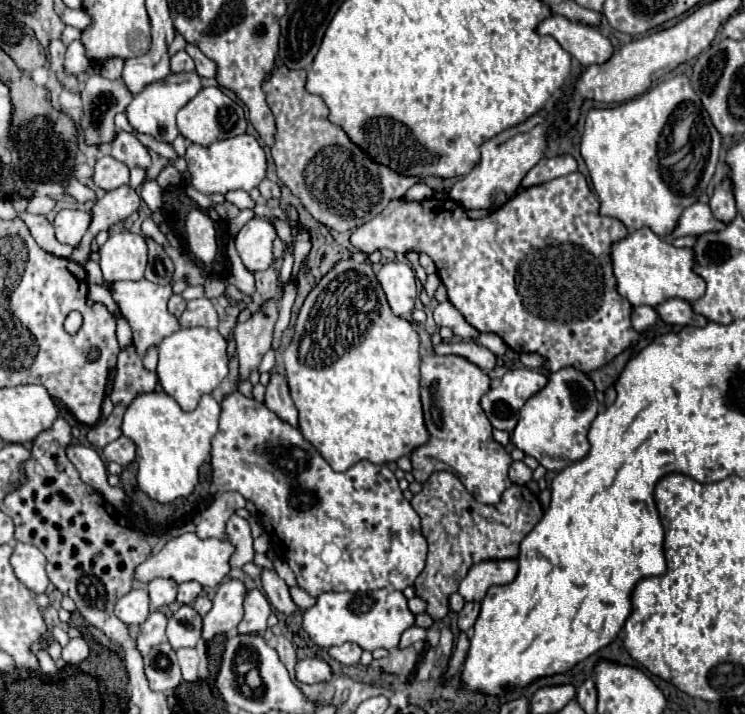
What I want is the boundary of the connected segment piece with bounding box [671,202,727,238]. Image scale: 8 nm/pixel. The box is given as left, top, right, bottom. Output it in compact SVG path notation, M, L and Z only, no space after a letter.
M693 204L689 206L681 218L679 224L675 228L675 232L671 234L671 238L679 238L679 236L701 236L707 232L721 232L727 224L723 224L721 220L715 220L709 204Z

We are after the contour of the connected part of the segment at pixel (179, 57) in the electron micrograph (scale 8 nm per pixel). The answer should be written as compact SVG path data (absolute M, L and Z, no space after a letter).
M179 50L171 58L171 72L191 72L193 68L195 68L195 62L193 62L193 58L185 50Z

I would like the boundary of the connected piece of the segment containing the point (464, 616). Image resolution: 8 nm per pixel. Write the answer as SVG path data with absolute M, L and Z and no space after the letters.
M465 602L465 608L459 612L459 628L469 632L479 616L479 610L481 610L479 602Z

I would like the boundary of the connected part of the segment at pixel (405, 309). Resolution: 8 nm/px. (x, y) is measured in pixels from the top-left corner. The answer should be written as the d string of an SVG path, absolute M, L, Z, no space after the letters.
M389 262L383 264L377 276L387 302L397 316L405 316L413 310L417 300L417 278L409 264Z

